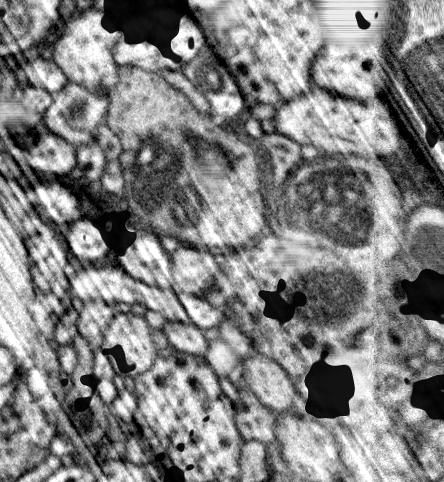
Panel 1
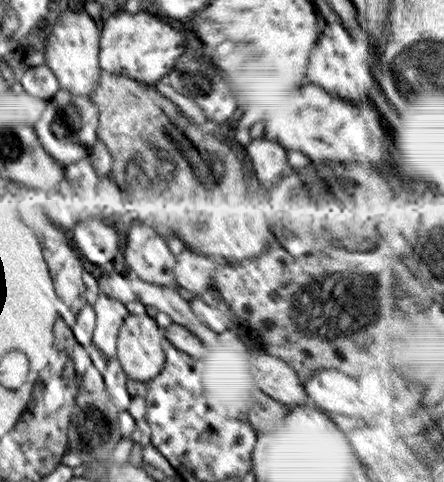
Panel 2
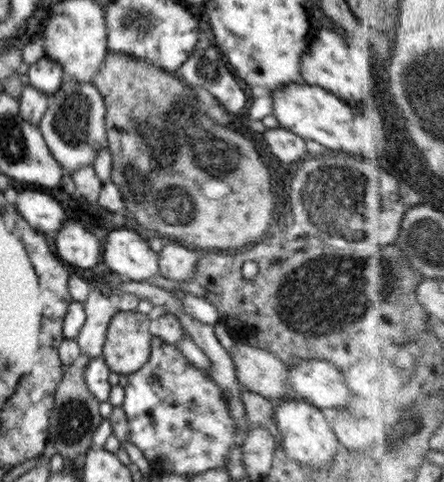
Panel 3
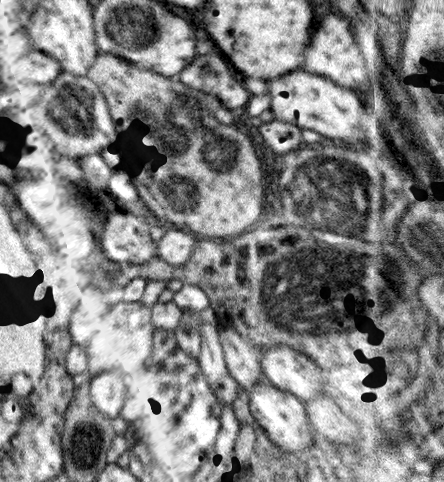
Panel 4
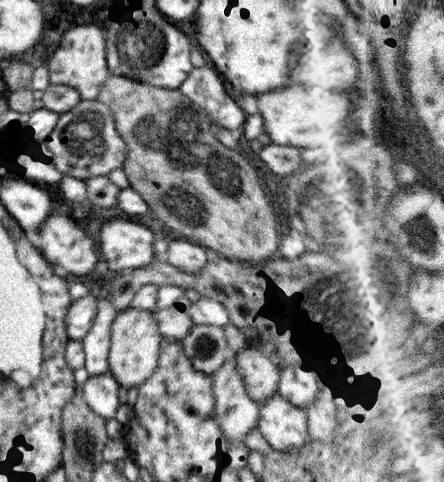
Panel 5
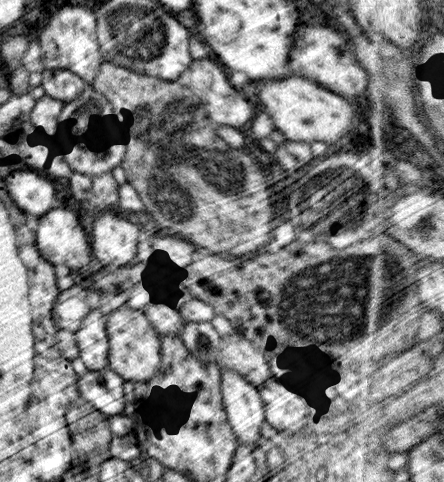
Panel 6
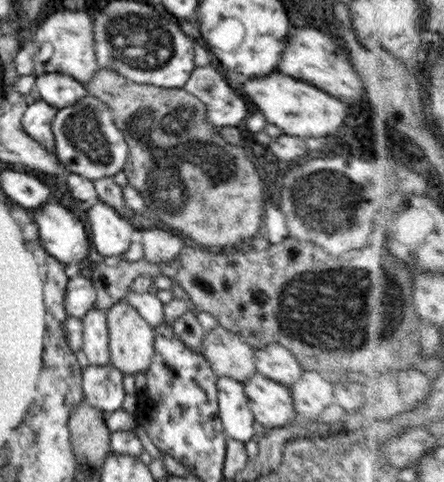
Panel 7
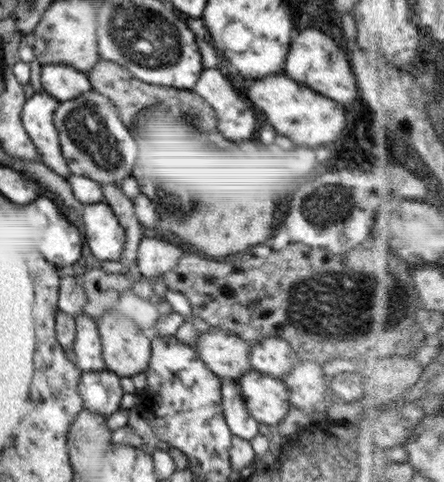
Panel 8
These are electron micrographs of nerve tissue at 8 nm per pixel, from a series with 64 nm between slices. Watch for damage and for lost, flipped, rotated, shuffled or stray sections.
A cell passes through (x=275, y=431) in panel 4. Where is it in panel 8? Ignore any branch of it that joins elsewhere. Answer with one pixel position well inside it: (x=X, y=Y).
(x=267, y=400)

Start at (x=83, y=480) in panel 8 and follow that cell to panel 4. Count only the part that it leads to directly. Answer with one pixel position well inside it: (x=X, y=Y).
(x=87, y=437)

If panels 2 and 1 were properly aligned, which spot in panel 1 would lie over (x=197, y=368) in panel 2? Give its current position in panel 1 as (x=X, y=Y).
(x=188, y=364)

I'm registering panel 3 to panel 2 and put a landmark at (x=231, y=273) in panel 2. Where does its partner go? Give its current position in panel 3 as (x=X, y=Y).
(x=223, y=262)

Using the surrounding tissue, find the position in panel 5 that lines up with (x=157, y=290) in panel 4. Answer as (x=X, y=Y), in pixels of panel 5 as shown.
(x=167, y=298)

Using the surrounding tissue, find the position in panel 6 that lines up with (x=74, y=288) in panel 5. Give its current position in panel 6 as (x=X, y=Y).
(x=64, y=280)

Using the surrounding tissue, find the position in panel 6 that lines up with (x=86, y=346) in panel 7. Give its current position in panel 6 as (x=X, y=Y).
(x=82, y=354)

